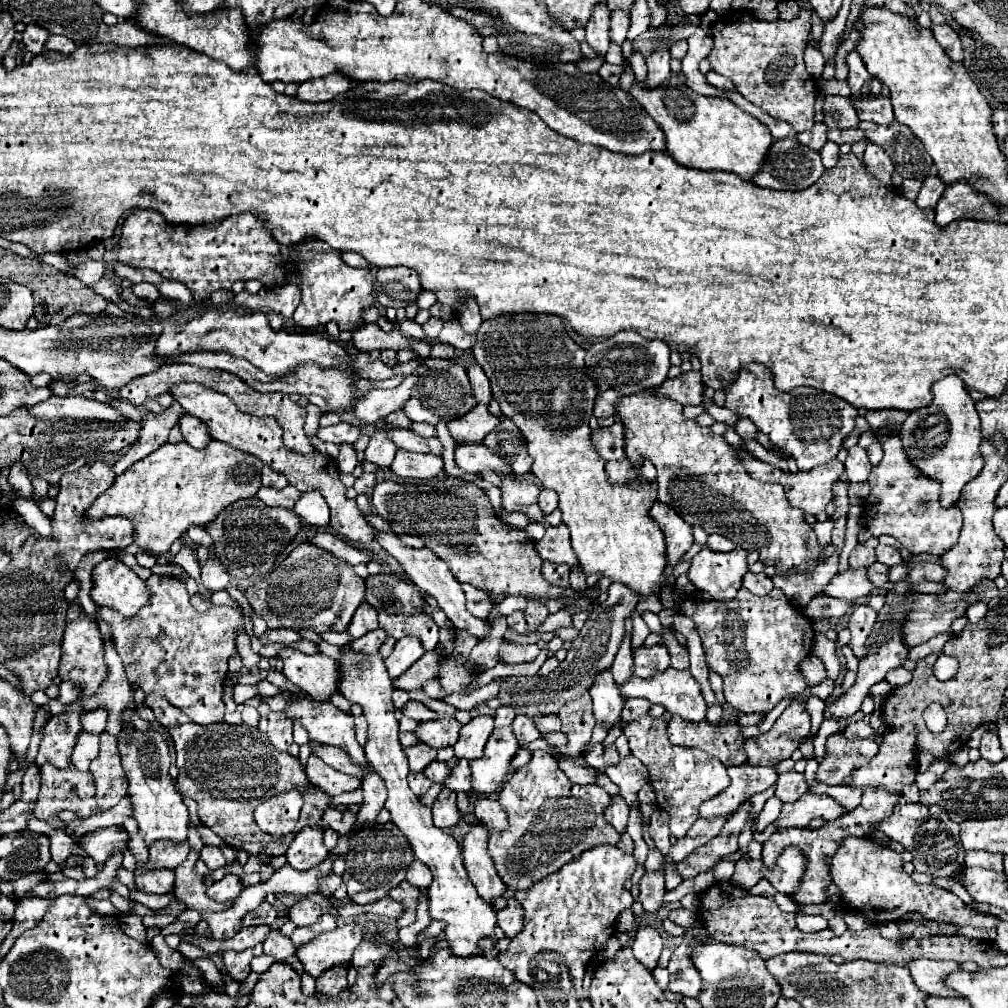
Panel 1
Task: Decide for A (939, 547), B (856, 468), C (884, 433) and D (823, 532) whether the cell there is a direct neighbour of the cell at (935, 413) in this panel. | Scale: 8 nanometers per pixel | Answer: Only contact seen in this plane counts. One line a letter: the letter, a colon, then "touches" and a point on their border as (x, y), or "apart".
A: touches (925, 474)
B: apart
C: touches (903, 423)
D: apart

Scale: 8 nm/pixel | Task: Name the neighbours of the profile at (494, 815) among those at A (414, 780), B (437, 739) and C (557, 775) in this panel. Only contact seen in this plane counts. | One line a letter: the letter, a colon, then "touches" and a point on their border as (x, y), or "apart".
A: apart
B: apart
C: touches (505, 815)

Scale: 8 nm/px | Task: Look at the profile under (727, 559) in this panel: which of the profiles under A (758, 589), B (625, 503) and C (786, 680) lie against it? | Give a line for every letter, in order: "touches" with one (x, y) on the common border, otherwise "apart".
A: touches (742, 577)
B: apart
C: touches (727, 600)

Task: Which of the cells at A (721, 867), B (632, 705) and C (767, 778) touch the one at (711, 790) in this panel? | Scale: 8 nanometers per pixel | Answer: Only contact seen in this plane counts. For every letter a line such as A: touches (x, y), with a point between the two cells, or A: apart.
A: apart
B: touches (635, 719)
C: touches (718, 793)

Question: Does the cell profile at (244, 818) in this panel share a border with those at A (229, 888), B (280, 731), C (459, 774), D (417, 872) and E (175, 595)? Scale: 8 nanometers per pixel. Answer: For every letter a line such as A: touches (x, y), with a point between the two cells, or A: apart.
A: apart
B: touches (273, 744)
C: apart
D: apart
E: touches (183, 711)

